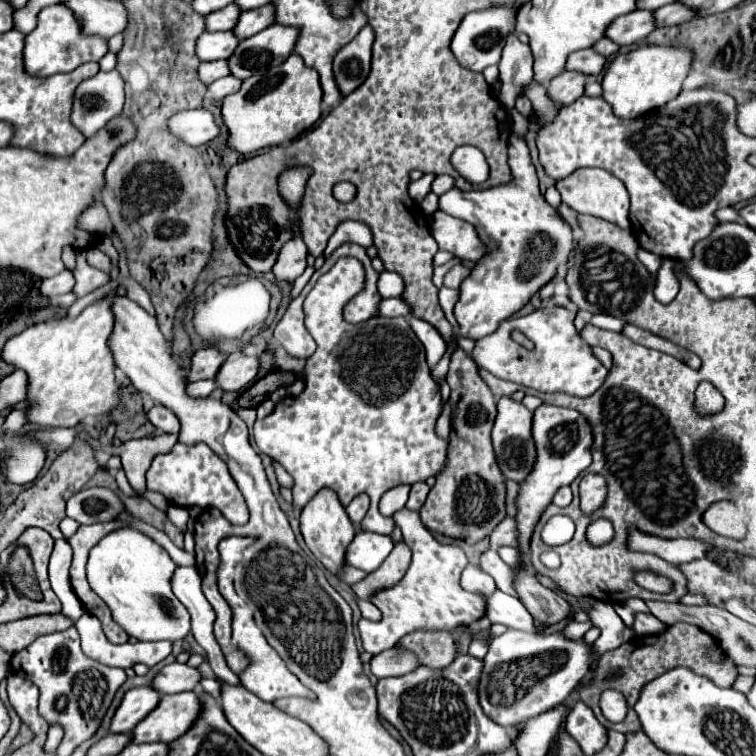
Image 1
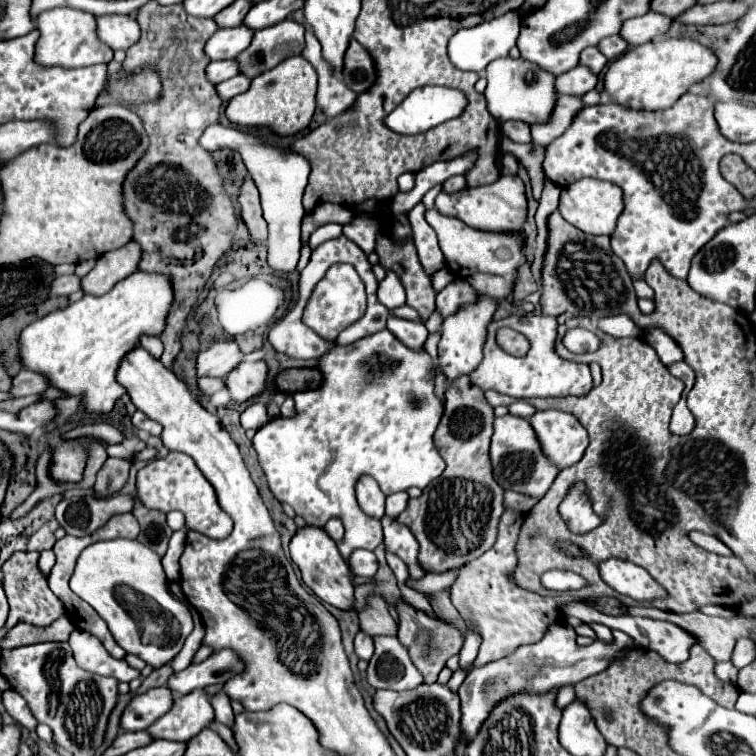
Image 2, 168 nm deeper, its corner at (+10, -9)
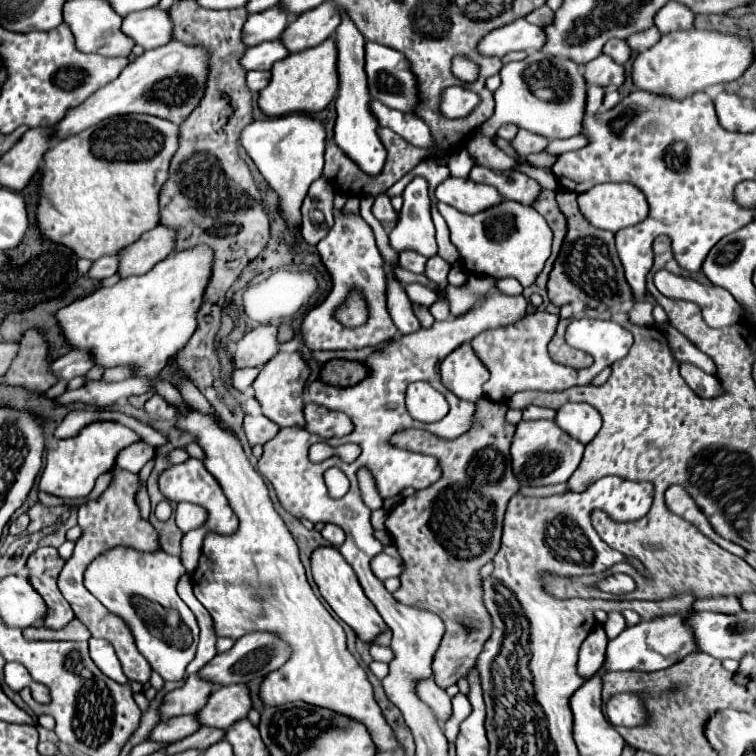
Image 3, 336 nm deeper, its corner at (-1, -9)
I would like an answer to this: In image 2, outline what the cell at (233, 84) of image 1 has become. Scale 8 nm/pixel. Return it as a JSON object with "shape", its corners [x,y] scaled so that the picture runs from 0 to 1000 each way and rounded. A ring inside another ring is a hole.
{"shape":[[[316,98],[316,101],[308,101],[308,103],[287,111],[287,122],[298,135],[303,135],[308,127],[329,119],[329,114],[332,114],[332,106],[324,103],[324,98]]]}

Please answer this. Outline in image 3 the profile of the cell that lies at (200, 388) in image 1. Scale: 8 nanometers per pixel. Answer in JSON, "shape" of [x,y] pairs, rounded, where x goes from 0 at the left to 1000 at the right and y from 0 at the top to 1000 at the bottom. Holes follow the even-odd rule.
{"shape":[[[323,487],[323,489],[310,489],[307,492],[307,513],[317,516],[317,519],[328,519],[333,505],[336,505],[336,497],[344,487]]]}

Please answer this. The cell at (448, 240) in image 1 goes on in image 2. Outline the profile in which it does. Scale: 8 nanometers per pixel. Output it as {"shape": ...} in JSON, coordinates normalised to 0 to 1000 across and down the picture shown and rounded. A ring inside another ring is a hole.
{"shape":[[[578,275],[565,278],[562,291],[575,302],[583,333],[589,336],[589,352],[604,362],[607,368],[620,368],[628,360],[660,362],[671,368],[684,368],[687,352],[694,347],[694,312],[692,310],[673,310],[673,307],[642,307],[618,299],[615,294],[583,283]]]}

